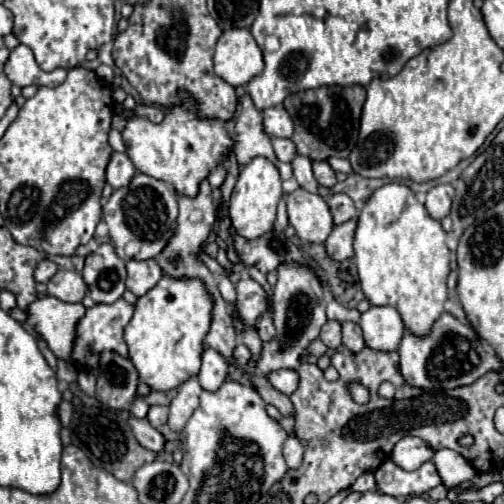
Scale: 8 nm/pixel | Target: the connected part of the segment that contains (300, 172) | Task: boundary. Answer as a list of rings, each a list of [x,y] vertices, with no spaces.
[[[296,154],[296,158],[292,160],[292,168],[294,168],[294,178],[298,180],[298,184],[308,190],[308,192],[314,192],[314,194],[320,194],[320,196],[326,196],[328,192],[316,182],[314,174],[312,174],[312,160],[308,156],[302,156],[302,154]]]

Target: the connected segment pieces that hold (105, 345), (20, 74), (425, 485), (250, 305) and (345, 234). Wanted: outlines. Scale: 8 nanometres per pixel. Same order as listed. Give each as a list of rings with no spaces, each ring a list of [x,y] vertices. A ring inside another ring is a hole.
[[[124,298],[116,300],[114,304],[96,304],[88,308],[76,326],[76,340],[70,354],[70,362],[86,368],[98,368],[102,352],[116,352],[122,358],[128,358],[128,348],[122,334],[124,334],[124,324],[130,322],[132,314],[134,314],[134,306],[128,304]]]
[[[20,44],[10,52],[10,58],[4,66],[6,76],[12,80],[12,84],[24,88],[28,84],[34,86],[58,86],[64,82],[66,78],[66,70],[64,68],[56,68],[52,72],[44,72],[40,70],[40,66],[34,60],[34,54],[28,46]]]
[[[386,460],[376,472],[376,484],[378,492],[390,494],[390,496],[414,496],[414,494],[424,494],[430,488],[442,484],[442,478],[434,466],[434,462],[422,464],[418,470],[406,472],[398,468],[392,460]]]
[[[242,278],[236,286],[238,290],[238,302],[236,302],[236,310],[240,314],[240,320],[236,324],[238,330],[254,326],[256,318],[264,312],[266,308],[266,292],[264,288],[252,280],[252,278]]]
[[[356,218],[344,222],[344,224],[338,224],[334,226],[332,234],[328,236],[328,240],[324,242],[326,244],[326,252],[332,260],[346,260],[350,256],[354,256],[354,250],[352,250],[352,242],[354,242],[354,232],[356,232]]]

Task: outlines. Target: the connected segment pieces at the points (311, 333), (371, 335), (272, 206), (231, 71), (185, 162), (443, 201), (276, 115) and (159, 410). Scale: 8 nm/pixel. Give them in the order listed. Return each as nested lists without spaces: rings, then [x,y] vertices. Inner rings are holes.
[[[280,264],[272,302],[274,302],[276,336],[270,342],[262,344],[262,352],[256,362],[256,370],[266,376],[274,370],[294,368],[294,364],[300,364],[300,356],[308,354],[310,342],[318,338],[320,328],[326,322],[324,286],[310,268],[298,264]]]
[[[370,306],[360,318],[360,328],[364,340],[374,350],[396,350],[404,336],[404,322],[396,308],[392,306]]]
[[[254,158],[250,164],[246,164],[240,170],[238,182],[232,192],[232,200],[228,204],[228,216],[236,232],[248,240],[262,236],[264,232],[270,232],[276,220],[276,208],[282,198],[282,180],[278,168],[268,158]]]
[[[246,28],[226,30],[214,54],[214,72],[228,84],[244,86],[264,68],[262,50]]]
[[[178,90],[178,98],[180,104],[166,108],[160,124],[138,116],[130,118],[122,132],[122,140],[126,144],[126,154],[138,172],[170,184],[180,196],[194,198],[200,190],[200,182],[206,180],[234,150],[234,134],[226,128],[224,120],[200,116],[196,108],[198,100],[186,90]]]
[[[438,184],[434,188],[428,190],[426,194],[426,210],[432,218],[440,220],[450,212],[450,204],[452,204],[452,196],[454,196],[454,186],[452,184]]]
[[[272,106],[262,112],[264,116],[264,130],[270,136],[278,138],[290,138],[294,134],[294,122],[284,106]]]
[[[150,406],[148,422],[150,422],[154,428],[164,426],[166,420],[168,420],[168,406]]]

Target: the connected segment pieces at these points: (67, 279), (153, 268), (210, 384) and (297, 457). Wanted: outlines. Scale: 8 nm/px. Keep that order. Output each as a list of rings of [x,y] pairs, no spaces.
[[[58,270],[48,282],[48,294],[64,302],[80,302],[86,294],[86,284],[78,272]]]
[[[128,260],[126,288],[136,296],[144,296],[162,278],[162,268],[156,260]]]
[[[212,348],[202,354],[202,368],[198,372],[198,382],[204,390],[216,392],[228,378],[228,362]]]
[[[288,438],[284,442],[284,460],[288,464],[288,468],[300,468],[302,464],[302,454],[304,454],[304,448],[302,444],[298,442],[298,438]]]

